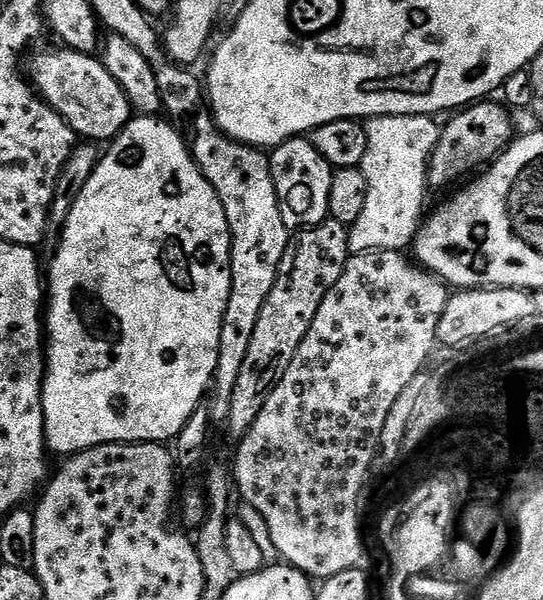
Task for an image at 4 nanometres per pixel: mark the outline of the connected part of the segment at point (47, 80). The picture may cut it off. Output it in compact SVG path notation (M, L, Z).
M56 48L37 54L27 66L27 78L34 90L45 99L45 103L82 139L93 144L105 144L120 134L121 129L134 117L135 111L129 105L123 88L107 72L100 57L80 54L77 50Z

